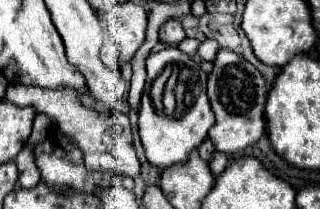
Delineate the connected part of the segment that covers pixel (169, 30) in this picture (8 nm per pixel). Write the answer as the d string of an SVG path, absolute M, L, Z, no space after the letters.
M166 20L160 26L158 34L160 34L160 42L170 44L170 46L174 46L174 44L178 44L178 42L182 42L186 38L184 28L182 28L182 24L178 20Z

